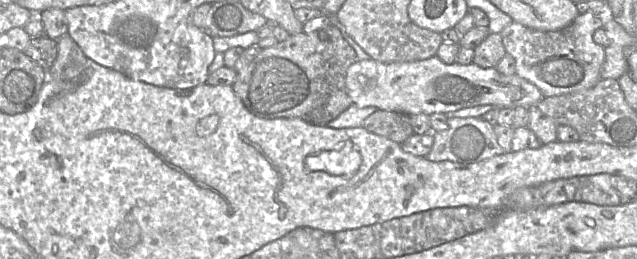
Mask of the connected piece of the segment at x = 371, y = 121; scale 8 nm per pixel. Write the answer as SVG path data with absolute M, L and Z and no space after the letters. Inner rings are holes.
M376 110L363 121L362 127L401 145L414 134L410 116L403 113Z

